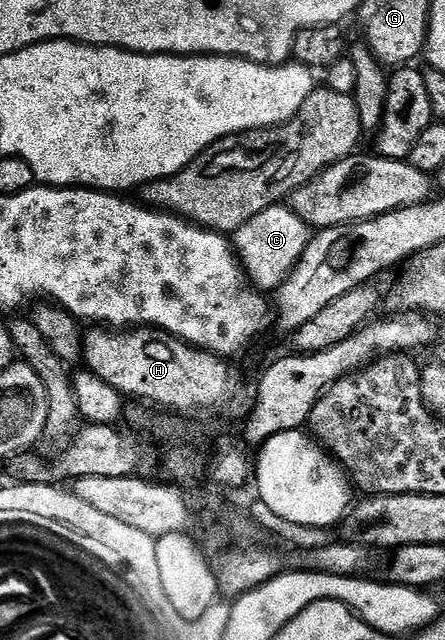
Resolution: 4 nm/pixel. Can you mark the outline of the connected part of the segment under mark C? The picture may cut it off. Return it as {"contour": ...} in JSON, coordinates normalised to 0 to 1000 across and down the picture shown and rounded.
{"contour":[[[620,322],[578,334],[578,341],[530,359],[524,386],[564,442],[593,458],[609,459],[634,450],[663,423],[699,372],[692,350],[665,334],[661,323]]]}

